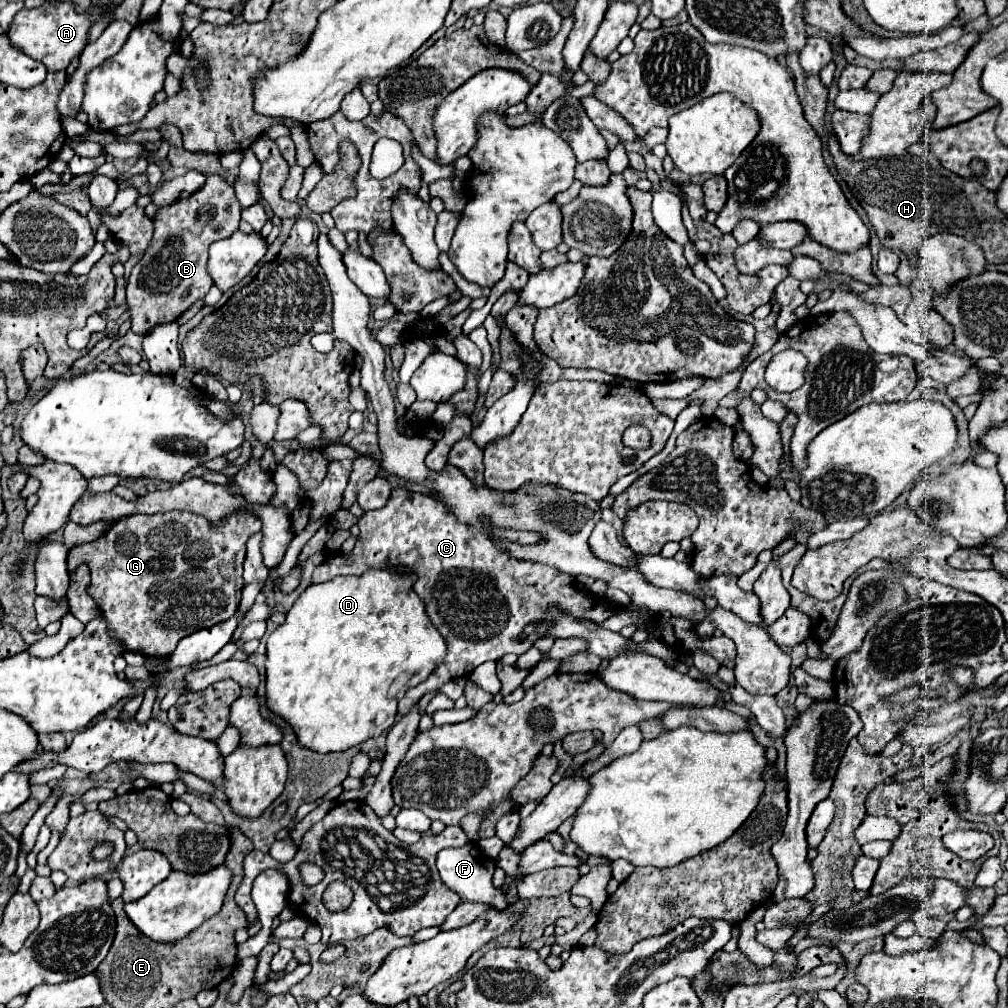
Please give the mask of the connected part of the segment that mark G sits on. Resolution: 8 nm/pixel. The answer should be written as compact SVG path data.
M169 511L155 515L131 515L113 523L113 527L99 539L73 547L69 551L69 571L85 563L91 571L89 595L95 599L103 617L111 625L115 639L127 647L127 651L141 653L145 657L169 657L179 639L227 621L235 615L241 603L243 589L243 561L247 539L261 531L262 522L247 513L231 513L219 525L211 525L205 517L191 511Z

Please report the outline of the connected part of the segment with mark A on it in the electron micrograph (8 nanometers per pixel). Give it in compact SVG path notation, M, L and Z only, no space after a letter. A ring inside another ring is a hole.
M57 1L55 5L45 3L37 9L21 9L13 17L7 37L11 45L21 49L25 55L41 61L47 67L47 71L65 71L71 59L77 57L85 49L89 27L103 15L105 13L99 9L95 9L95 13L79 15L75 13L71 3L63 3L63 1Z

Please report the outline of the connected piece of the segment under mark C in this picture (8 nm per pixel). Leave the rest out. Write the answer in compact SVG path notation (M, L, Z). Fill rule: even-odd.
M393 489L387 505L377 511L367 511L359 519L359 525L361 525L361 533L355 543L355 549L343 555L335 553L329 559L325 559L321 565L317 565L311 575L311 585L323 583L337 575L347 575L347 573L359 577L367 569L415 573L417 581L413 583L413 591L423 601L431 623L443 635L447 643L447 655L443 661L439 661L439 665L435 667L435 673L431 673L431 677L427 677L427 681L419 683L417 687L407 689L405 697L399 701L399 715L407 713L411 705L419 701L425 693L437 693L447 681L469 675L475 667L479 667L485 661L497 661L507 653L523 655L525 651L529 651L533 643L545 637L555 625L555 617L549 613L551 607L557 607L563 615L571 613L577 621L591 621L597 625L607 621L615 613L613 605L605 597L595 597L591 591L581 589L573 575L563 573L549 565L511 557L507 549L491 543L477 529L463 525L453 513L447 513L447 509L443 509L443 505L439 505L431 497L411 493L405 489ZM525 625L535 625L535 631L531 633L531 637L527 637L525 643L517 643L513 637L519 635L525 629Z

